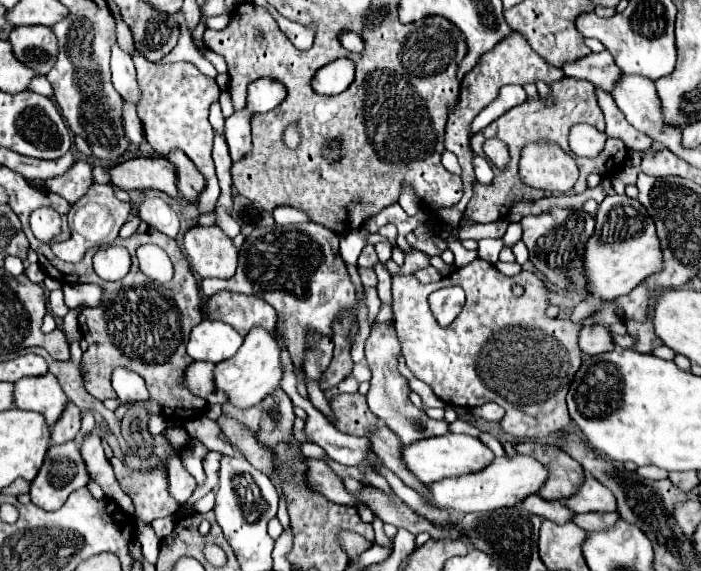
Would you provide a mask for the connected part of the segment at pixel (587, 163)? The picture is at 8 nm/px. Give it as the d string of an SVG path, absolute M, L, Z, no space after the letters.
M607 138L605 150L597 158L579 158L579 156L575 156L575 160L579 164L579 170L581 170L581 176L579 176L573 192L583 192L585 190L585 178L591 172L595 172L599 176L617 174L623 168L627 156L629 156L627 146L621 140L613 140L613 138Z

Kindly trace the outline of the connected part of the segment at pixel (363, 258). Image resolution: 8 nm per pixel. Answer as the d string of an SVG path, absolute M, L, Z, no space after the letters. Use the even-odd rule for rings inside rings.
M365 246L363 250L361 250L361 256L359 256L359 260L357 260L357 266L361 266L361 268L373 268L375 264L377 264L377 254L375 254L375 248L373 246Z

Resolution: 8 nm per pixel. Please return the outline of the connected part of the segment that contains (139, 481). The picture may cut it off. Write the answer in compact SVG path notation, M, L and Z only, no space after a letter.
M111 458L111 464L123 492L131 496L135 512L141 522L151 524L157 518L173 516L181 508L181 504L175 502L169 494L165 466L149 470L133 470L119 458Z

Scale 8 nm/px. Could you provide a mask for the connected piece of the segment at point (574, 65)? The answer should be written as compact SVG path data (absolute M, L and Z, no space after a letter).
M603 50L599 54L589 54L587 58L579 58L575 62L567 62L563 66L563 72L565 72L565 76L589 80L597 88L605 90L607 94L613 92L615 84L619 82L621 74L623 74L607 50Z

